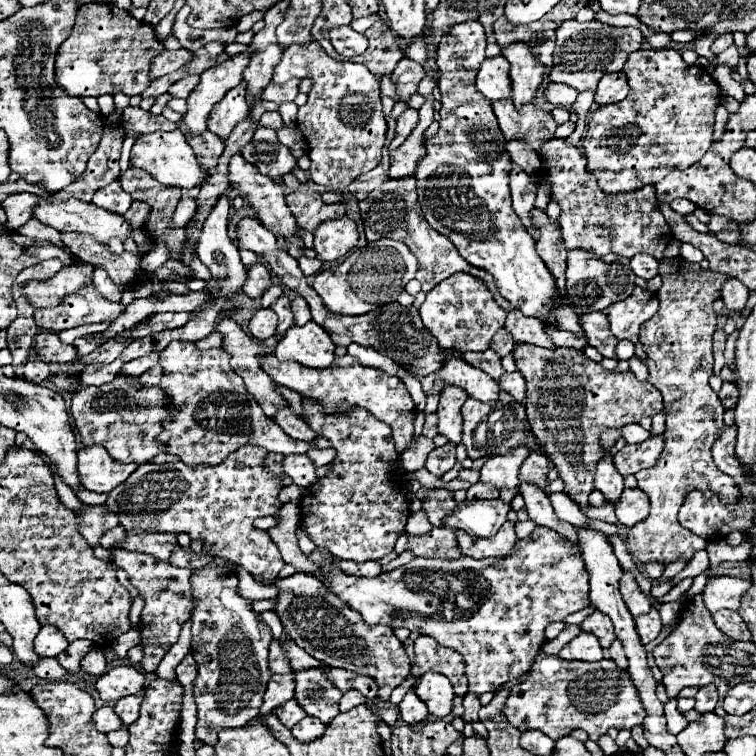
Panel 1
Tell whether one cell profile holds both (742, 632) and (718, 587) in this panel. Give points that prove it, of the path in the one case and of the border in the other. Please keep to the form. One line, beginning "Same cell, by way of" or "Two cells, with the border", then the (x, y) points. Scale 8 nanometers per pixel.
Two cells, with the border (713, 615), (715, 612), (719, 612), (719, 610), (724, 609), (738, 611)

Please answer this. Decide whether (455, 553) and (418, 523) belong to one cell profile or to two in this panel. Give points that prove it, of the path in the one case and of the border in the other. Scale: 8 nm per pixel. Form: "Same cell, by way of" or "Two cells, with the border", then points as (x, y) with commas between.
Two cells, with the border (408, 535), (413, 535), (416, 537), (424, 536), (425, 534), (428, 534), (428, 531), (431, 531), (434, 527)

